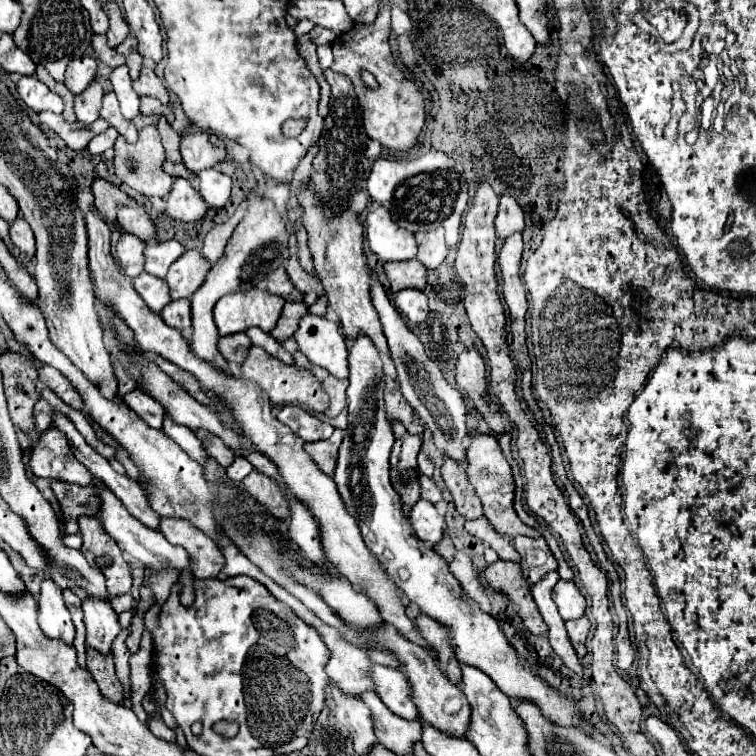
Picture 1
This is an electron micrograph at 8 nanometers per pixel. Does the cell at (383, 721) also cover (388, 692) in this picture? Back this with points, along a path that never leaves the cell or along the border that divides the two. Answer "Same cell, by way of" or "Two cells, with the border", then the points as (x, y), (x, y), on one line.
Two cells, with the border (374, 691), (382, 700), (382, 703), (398, 717), (419, 720)

